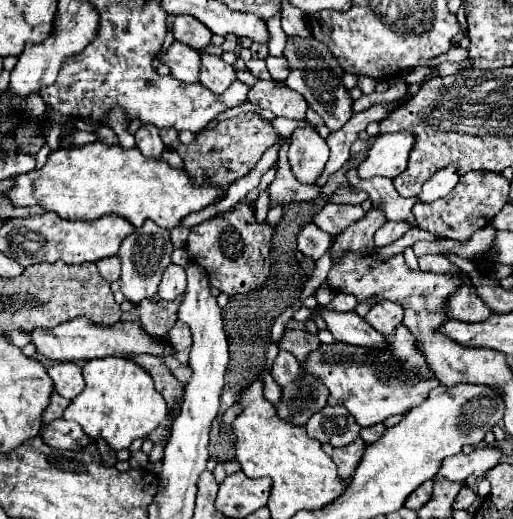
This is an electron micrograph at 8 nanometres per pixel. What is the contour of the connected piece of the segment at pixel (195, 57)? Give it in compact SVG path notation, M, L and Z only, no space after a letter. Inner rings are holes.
M173 43L169 49L165 49L165 53L159 51L157 57L163 61L163 65L169 67L175 79L185 83L199 81L199 51L183 43Z

